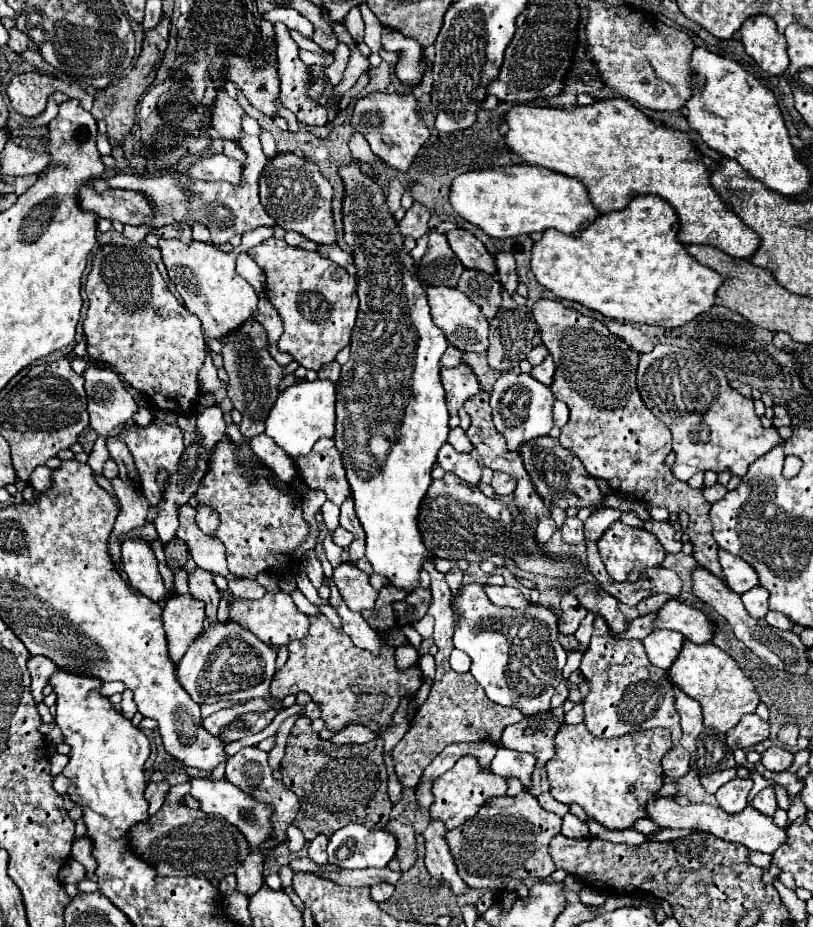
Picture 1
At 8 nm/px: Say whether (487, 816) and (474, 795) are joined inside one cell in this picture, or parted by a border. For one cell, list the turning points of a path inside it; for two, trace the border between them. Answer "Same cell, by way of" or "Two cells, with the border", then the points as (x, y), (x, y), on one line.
Two cells, with the border (447, 830), (466, 825), (467, 820), (474, 817), (480, 810), (480, 807), (485, 806), (491, 798), (499, 798), (499, 796), (506, 795)

